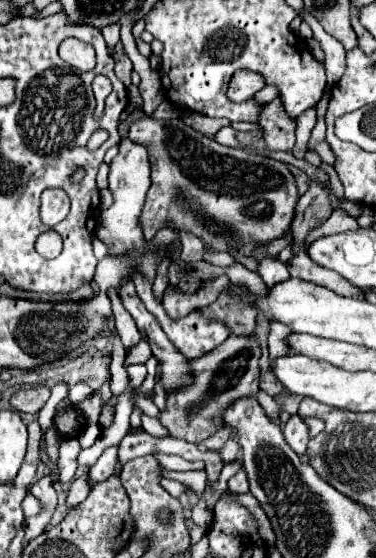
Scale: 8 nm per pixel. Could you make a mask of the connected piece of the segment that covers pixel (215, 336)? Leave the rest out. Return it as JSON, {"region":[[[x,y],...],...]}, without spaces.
{"region":[[[135,274],[133,282],[135,282],[137,294],[139,294],[139,298],[143,300],[145,308],[157,318],[157,322],[159,322],[159,326],[163,328],[163,332],[167,334],[167,338],[175,344],[175,348],[177,348],[185,358],[199,358],[199,356],[211,352],[213,348],[217,348],[217,346],[229,336],[229,330],[227,330],[221,322],[207,320],[207,318],[203,318],[203,316],[197,314],[197,312],[191,312],[191,314],[187,314],[187,316],[181,318],[181,320],[169,320],[169,316],[165,314],[161,302],[157,302],[155,296],[153,296],[153,292],[151,292],[151,282],[145,282],[145,280],[141,278],[141,274]]]}

